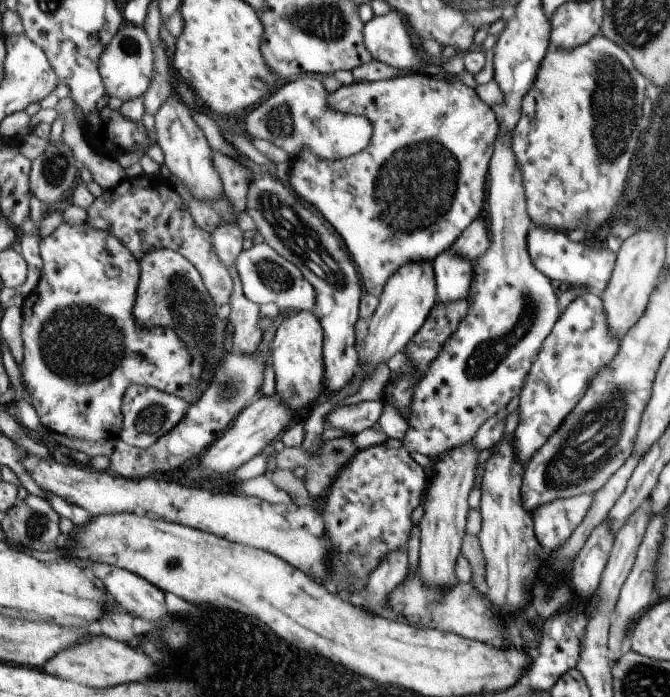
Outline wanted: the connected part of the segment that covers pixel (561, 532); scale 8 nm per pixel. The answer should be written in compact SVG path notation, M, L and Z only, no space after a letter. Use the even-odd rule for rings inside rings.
M582 494L543 503L531 512L537 538L547 552L555 552L571 538L591 504L593 495Z

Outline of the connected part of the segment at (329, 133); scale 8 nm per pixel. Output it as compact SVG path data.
M307 73L299 80L285 83L244 118L245 132L252 138L265 139L282 148L289 154L290 161L309 150L329 160L349 158L363 152L375 134L373 123L367 115L335 110L322 80L321 75Z

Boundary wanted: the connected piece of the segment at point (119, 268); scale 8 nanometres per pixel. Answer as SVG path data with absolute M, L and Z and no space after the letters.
M88 220L83 224L72 225L63 221L48 237L40 240L40 251L44 262L42 277L39 284L33 288L22 306L23 326L22 337L24 340L24 361L21 366L22 378L32 394L32 404L38 412L43 425L51 431L57 431L73 438L99 442L100 440L121 439L123 428L123 394L131 384L143 384L159 390L191 400L195 392L193 360L190 349L181 335L174 328L155 326L155 328L140 327L134 315L135 303L138 299L138 288L142 274L140 260L119 240L112 232L94 227Z

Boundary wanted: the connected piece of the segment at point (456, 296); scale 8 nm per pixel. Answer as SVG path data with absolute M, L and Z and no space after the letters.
M447 249L433 261L438 282L438 300L448 303L467 297L474 279L471 259Z

